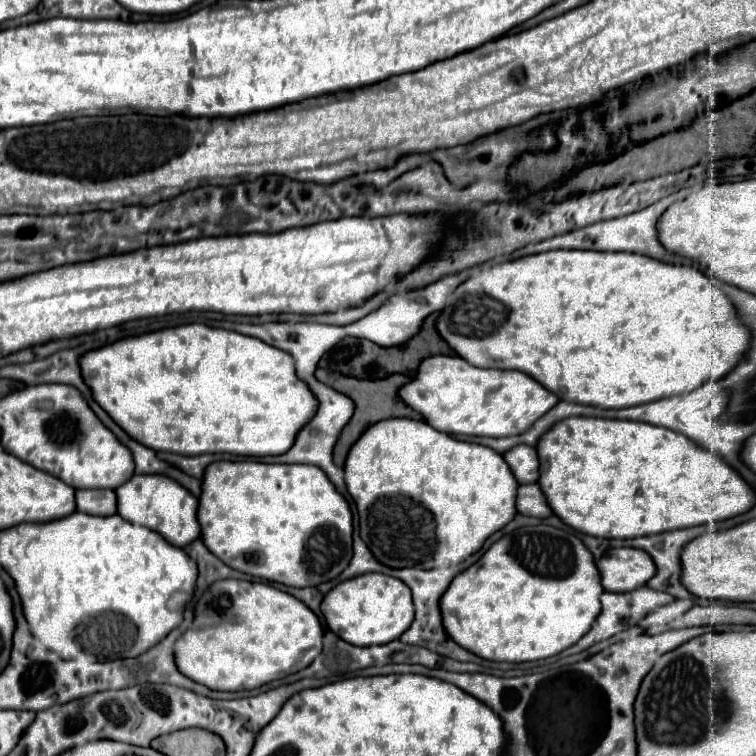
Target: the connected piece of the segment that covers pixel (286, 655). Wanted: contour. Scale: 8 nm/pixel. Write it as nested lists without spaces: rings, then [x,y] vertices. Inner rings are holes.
[[[220,580],[198,600],[190,630],[174,646],[178,668],[212,690],[254,690],[310,666],[324,646],[320,618],[298,598],[262,582]]]

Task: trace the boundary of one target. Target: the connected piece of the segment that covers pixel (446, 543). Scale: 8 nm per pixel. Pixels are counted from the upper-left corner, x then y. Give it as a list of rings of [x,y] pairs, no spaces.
[[[388,418],[376,422],[352,446],[344,472],[348,492],[358,506],[360,536],[376,560],[390,568],[430,570],[460,564],[518,514],[516,496],[520,484],[496,450],[454,440],[422,420]]]

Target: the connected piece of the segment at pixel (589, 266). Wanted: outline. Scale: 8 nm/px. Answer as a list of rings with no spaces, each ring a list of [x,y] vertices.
[[[550,250],[534,256],[524,256],[506,264],[498,264],[492,268],[482,270],[478,276],[472,276],[464,284],[456,288],[456,292],[450,296],[448,306],[442,310],[436,328],[440,336],[474,366],[480,368],[502,368],[502,370],[522,370],[528,372],[534,380],[538,380],[542,386],[552,390],[558,398],[566,402],[578,402],[578,404],[590,404],[600,408],[630,408],[648,404],[660,398],[680,396],[688,394],[696,388],[700,388],[706,380],[716,380],[726,376],[740,358],[750,348],[750,328],[740,320],[734,304],[716,284],[716,278],[708,278],[706,272],[682,266],[682,264],[666,264],[650,256],[642,254],[630,254],[630,252],[578,252],[578,250]]]

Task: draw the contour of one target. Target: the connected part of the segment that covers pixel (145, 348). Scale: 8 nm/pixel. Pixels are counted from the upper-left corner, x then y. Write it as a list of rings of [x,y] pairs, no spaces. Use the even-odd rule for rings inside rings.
[[[204,324],[166,328],[92,350],[82,358],[82,376],[86,376],[94,400],[128,436],[152,450],[184,456],[214,452],[240,456],[284,454],[318,410],[316,396],[302,378],[298,380],[292,356],[252,336]]]

